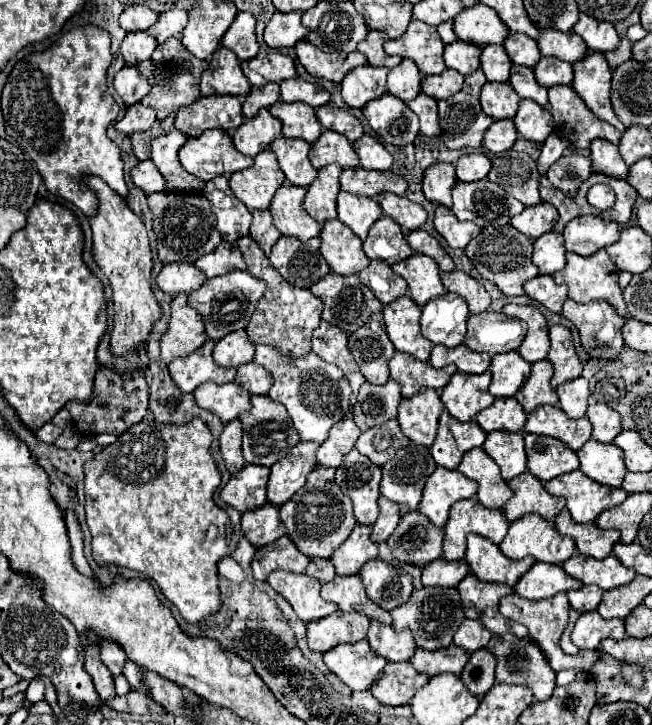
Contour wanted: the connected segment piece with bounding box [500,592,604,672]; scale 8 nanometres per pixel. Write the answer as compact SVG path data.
M560 592L546 600L526 600L526 598L512 594L512 596L502 598L502 602L500 602L500 614L504 614L508 620L514 620L528 628L530 638L536 642L536 646L540 646L540 650L544 652L544 656L548 658L550 666L556 672L560 672L564 668L572 668L576 672L590 672L590 668L604 656L602 650L582 650L582 656L568 656L562 652L560 644L558 644L560 636L568 624L568 610L570 610L570 604L568 604L566 592Z

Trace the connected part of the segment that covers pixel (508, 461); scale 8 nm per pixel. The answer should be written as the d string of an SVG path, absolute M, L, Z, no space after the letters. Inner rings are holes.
M490 432L482 448L500 466L504 480L510 480L526 470L522 432Z

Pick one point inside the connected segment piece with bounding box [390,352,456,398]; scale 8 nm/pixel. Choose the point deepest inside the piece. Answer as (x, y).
(411, 374)

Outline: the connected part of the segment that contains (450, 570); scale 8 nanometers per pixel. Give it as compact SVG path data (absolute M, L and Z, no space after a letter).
M438 558L434 562L430 562L428 566L424 566L422 570L422 584L424 586L458 586L460 580L464 580L468 576L470 568L466 560L458 560L458 562L448 562L444 558Z

